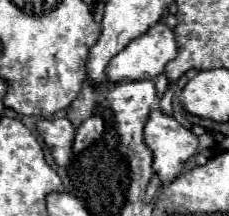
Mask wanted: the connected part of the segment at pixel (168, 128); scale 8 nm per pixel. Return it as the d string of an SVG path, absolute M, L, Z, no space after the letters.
M161 109L151 111L145 143L153 151L153 169L163 183L171 183L197 153L197 137Z

